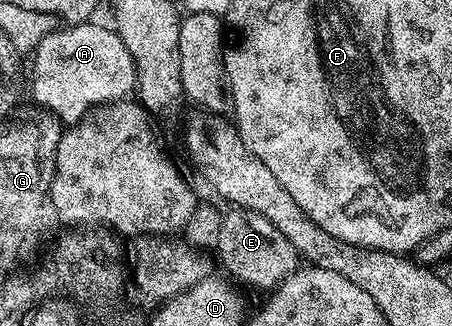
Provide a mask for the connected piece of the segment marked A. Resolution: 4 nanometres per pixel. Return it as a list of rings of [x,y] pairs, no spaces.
[[[96,20],[79,22],[77,26],[64,26],[48,30],[44,39],[34,48],[32,58],[32,98],[37,107],[49,110],[61,123],[71,124],[87,114],[93,106],[103,102],[119,102],[137,89],[136,65],[115,29],[99,26]]]

